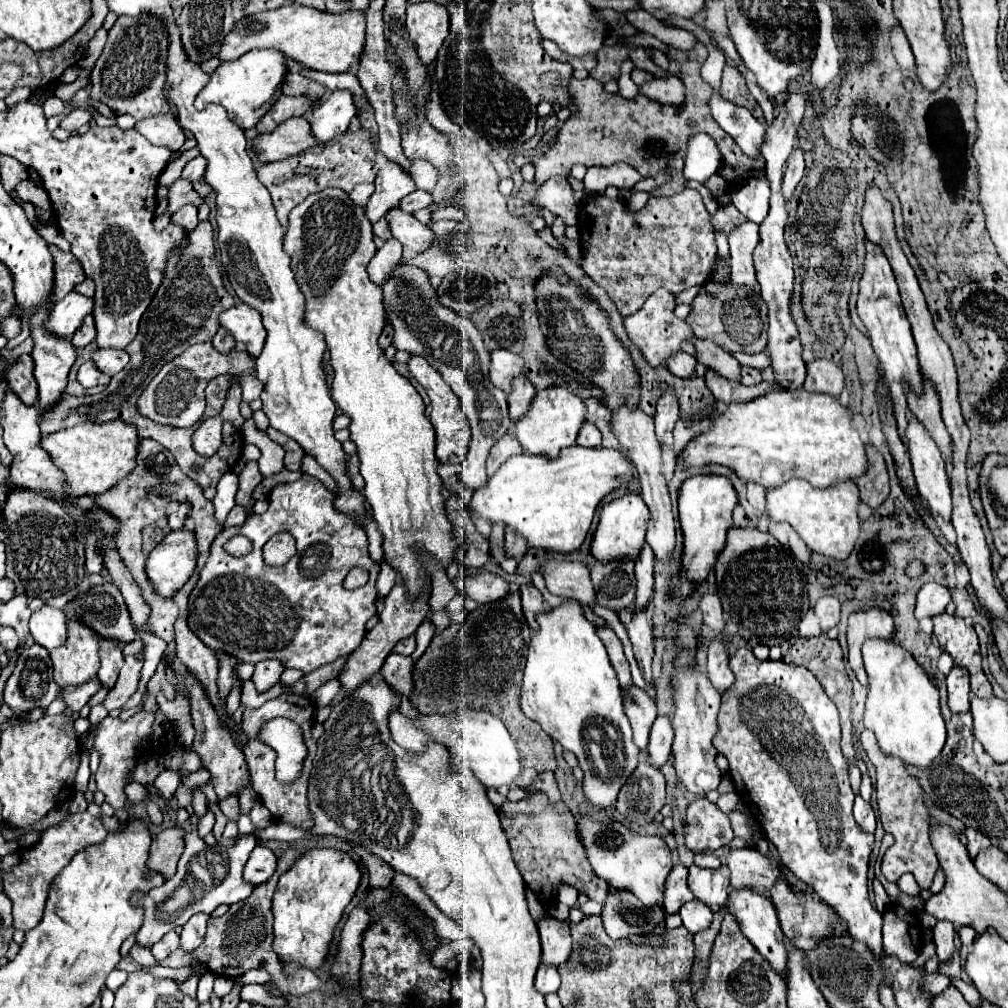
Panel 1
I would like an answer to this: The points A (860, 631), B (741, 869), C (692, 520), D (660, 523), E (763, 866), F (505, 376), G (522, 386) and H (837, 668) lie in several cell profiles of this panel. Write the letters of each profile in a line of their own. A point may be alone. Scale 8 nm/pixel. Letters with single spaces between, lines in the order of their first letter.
A
B E
C
D
F
G
H

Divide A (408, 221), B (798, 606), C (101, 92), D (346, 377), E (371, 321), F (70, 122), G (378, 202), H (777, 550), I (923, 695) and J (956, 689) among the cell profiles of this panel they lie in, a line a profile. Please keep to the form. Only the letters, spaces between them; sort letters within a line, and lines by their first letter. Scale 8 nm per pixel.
A
B H
C
D E
F
G
I
J

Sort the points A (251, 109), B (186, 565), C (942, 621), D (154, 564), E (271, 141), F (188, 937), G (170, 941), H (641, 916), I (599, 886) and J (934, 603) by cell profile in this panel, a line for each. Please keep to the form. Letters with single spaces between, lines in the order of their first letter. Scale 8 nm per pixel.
A
B D
C
E
F
G
H
I
J

